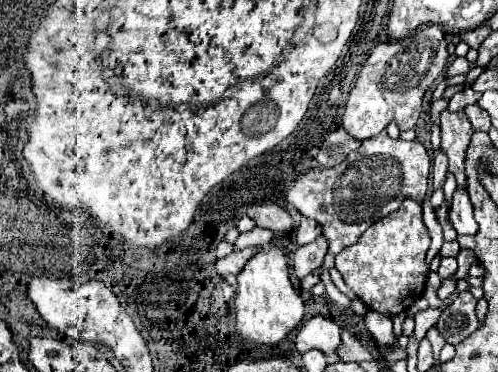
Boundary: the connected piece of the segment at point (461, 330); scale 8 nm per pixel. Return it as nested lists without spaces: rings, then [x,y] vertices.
[[[461,291],[459,297],[443,309],[437,321],[437,329],[447,343],[459,345],[463,339],[479,329],[481,323],[475,313],[475,303],[477,299],[469,291]]]

